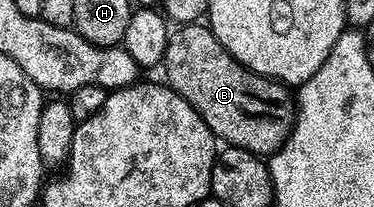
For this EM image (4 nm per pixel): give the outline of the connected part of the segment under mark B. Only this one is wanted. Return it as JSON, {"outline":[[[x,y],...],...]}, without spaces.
{"outline":[[[183,24],[172,29],[167,35],[167,47],[161,70],[167,73],[166,85],[181,95],[199,113],[201,120],[205,120],[205,124],[220,143],[236,146],[251,154],[270,156],[287,142],[291,128],[295,125],[297,109],[292,91],[281,82],[273,82],[252,70],[245,69],[217,40],[217,36],[213,36],[210,26]]]}

